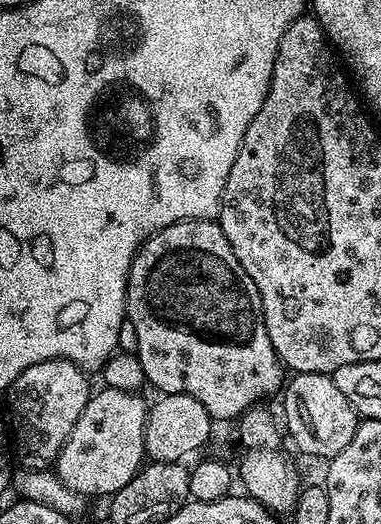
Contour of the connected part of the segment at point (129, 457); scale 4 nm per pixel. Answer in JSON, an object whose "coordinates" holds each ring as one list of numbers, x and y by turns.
{"coordinates":[[105,386,101,391,90,393,87,404,63,448,57,454,55,473,71,492,105,494,119,492,136,476,146,461,145,416,147,402,137,392,119,392]]}

